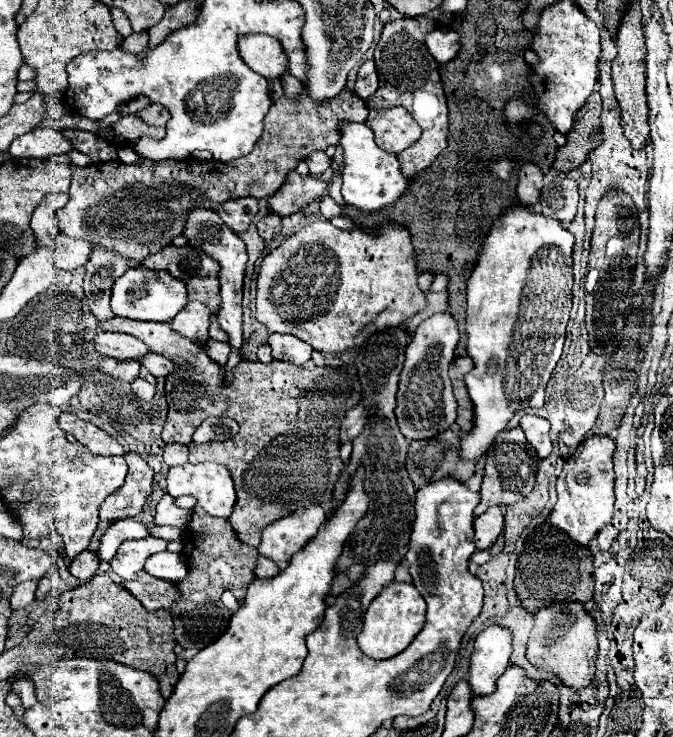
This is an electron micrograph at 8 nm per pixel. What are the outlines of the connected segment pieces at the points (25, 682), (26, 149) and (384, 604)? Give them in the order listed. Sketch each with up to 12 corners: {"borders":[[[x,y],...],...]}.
{"borders":[[[15,678],[11,690],[23,708],[31,708],[35,684],[31,678]],[[35,128],[13,140],[13,158],[53,158],[71,150],[67,136]],[[391,582],[357,636],[373,660],[393,658],[425,624],[415,586]]]}

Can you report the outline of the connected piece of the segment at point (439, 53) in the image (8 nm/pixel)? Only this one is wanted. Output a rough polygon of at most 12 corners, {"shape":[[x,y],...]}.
{"shape":[[435,28],[425,44],[439,64],[453,60],[461,36]]}

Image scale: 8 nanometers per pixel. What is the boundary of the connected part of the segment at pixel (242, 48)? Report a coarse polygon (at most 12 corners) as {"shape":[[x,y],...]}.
{"shape":[[265,34],[239,36],[239,56],[257,74],[287,70],[281,44]]}

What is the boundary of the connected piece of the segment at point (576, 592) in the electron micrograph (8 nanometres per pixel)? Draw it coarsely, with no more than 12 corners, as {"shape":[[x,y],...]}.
{"shape":[[547,522],[517,556],[515,592],[535,614],[593,594],[593,556]]}

